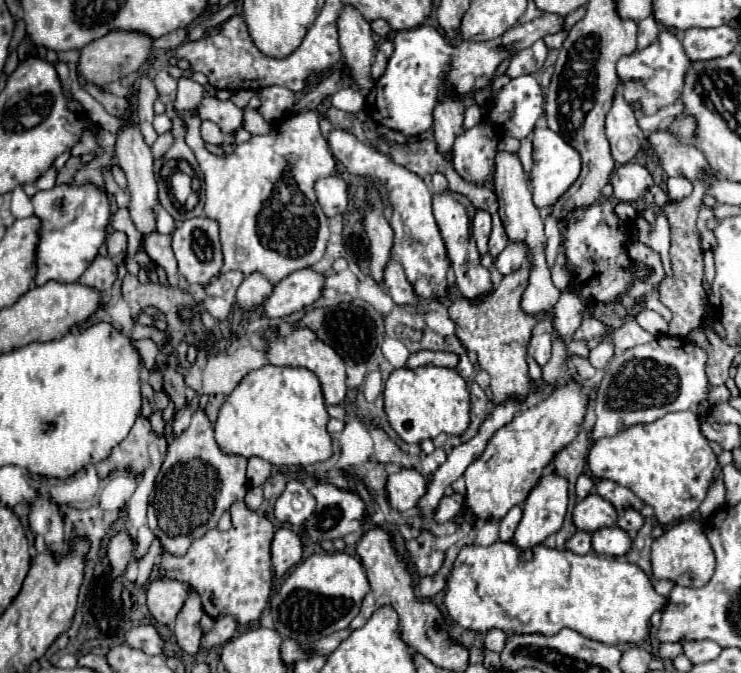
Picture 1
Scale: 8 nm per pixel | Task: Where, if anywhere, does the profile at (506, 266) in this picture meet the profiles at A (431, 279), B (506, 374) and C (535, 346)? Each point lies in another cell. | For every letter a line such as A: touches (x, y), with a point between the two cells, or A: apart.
A: apart
B: touches (517, 268)
C: apart

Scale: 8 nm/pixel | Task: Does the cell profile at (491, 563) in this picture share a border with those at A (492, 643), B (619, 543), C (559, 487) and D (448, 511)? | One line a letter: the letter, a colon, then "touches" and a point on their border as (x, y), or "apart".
A: touches (495, 628)
B: touches (607, 555)
C: touches (519, 551)
D: apart

